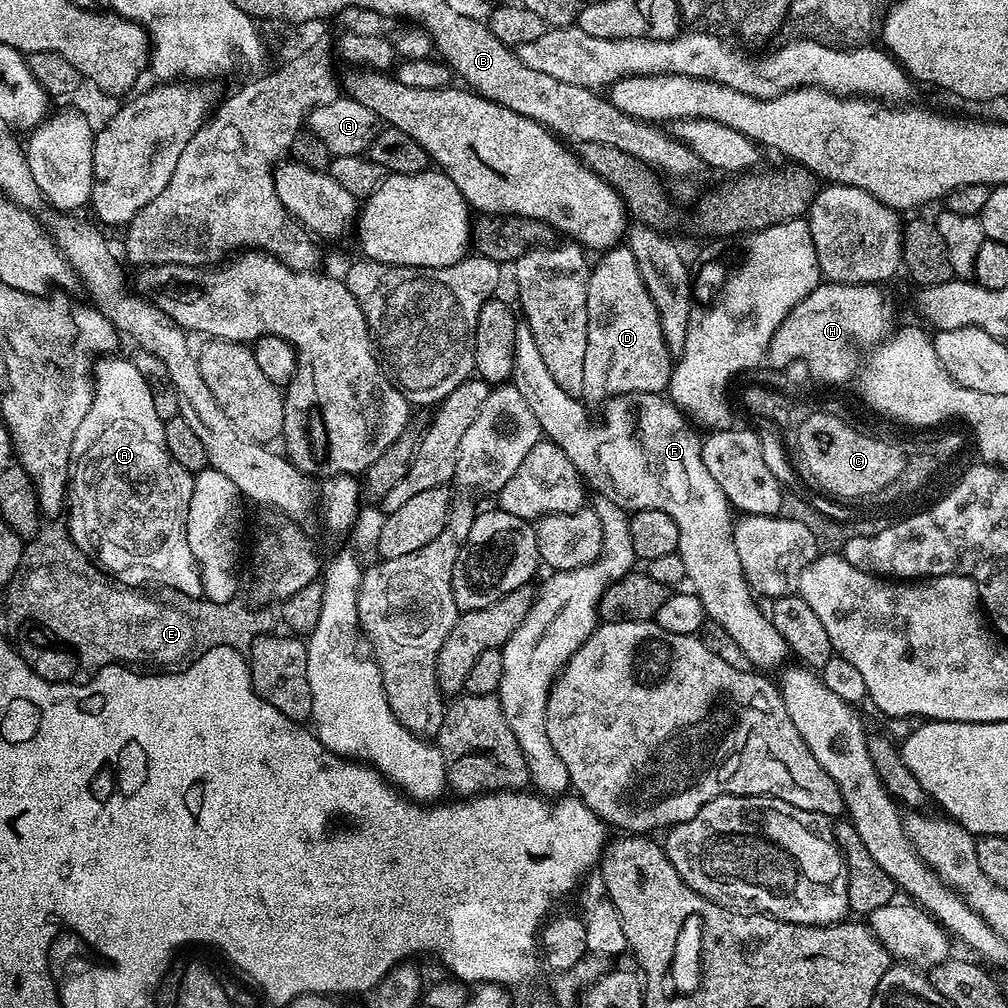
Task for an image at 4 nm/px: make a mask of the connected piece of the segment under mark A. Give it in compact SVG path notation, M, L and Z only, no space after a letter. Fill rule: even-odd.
M116 354L105 355L97 359L94 364L93 401L90 404L90 410L86 413L86 418L83 418L82 424L75 431L73 444L70 446L66 514L73 519L67 524L75 529L76 539L80 540L85 547L89 544L97 546L104 557L104 563L108 564L112 571L119 572L124 580L161 580L167 586L182 588L185 592L199 592L199 588L203 585L202 578L194 562L194 554L190 552L190 542L186 542L186 514L190 510L190 494L194 490L193 473L178 466L178 462L174 462L174 458L168 453L168 447L164 445L164 420L158 418L158 410L154 410L154 394L146 378L138 370L138 366L132 364L131 359L119 360L118 357L119 355Z

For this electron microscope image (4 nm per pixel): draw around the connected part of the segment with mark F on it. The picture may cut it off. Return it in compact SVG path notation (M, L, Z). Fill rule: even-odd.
M527 322L517 323L514 330L514 366L512 367L510 383L518 390L518 394L522 394L522 398L526 398L526 406L530 406L530 410L534 410L534 418L538 418L541 433L551 440L553 444L557 444L566 454L566 458L570 458L570 462L574 462L574 466L579 470L585 485L591 491L593 488L594 491L600 492L596 494L608 499L610 502L614 502L619 508L625 509L629 513L641 512L644 508L649 508L650 510L662 510L666 514L670 514L670 518L674 518L674 523L678 525L678 546L676 551L679 552L682 558L682 566L686 566L686 580L690 585L691 591L695 592L696 597L702 602L705 617L708 620L718 622L718 626L722 626L722 630L726 630L726 634L730 634L730 638L734 638L734 642L738 642L738 646L746 654L746 658L750 658L753 669L768 670L764 668L776 667L776 669L779 669L785 663L783 660L789 659L788 647L786 642L782 642L782 634L778 634L778 630L774 630L772 621L766 615L765 609L763 612L756 605L758 603L757 597L752 589L748 587L748 579L745 578L742 570L742 562L738 562L738 550L734 550L734 509L729 504L726 494L722 494L722 486L718 486L718 482L714 482L710 470L706 470L706 462L702 462L701 433L693 427L688 417L668 399L667 395L659 392L627 392L621 396L612 397L611 400L603 405L604 417L601 420L591 420L588 417L587 410L584 409L586 407L585 401L566 394L566 390L562 390L562 386L558 382L554 382L554 374L550 374L550 370L546 370L546 362L542 362L541 351L538 350L538 342L534 342L534 334Z

